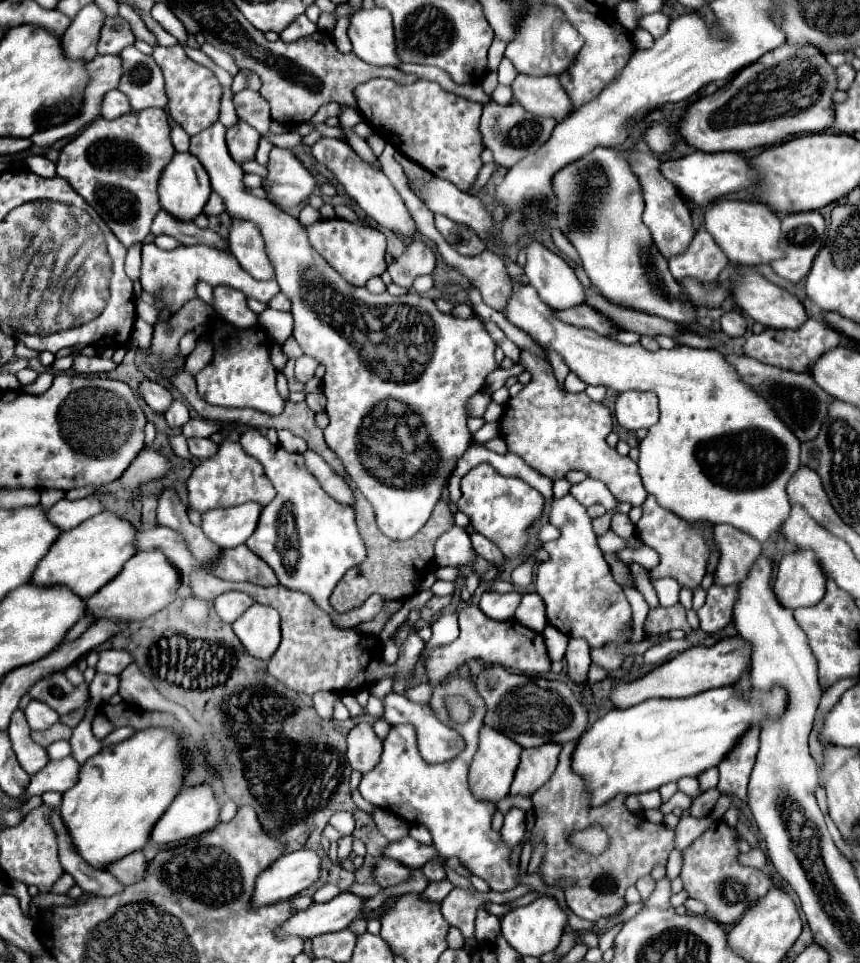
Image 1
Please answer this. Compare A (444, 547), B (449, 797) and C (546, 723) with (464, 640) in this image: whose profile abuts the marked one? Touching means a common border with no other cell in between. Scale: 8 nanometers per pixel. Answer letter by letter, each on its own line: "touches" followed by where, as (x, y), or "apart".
A: apart
B: touches (443, 680)
C: touches (505, 667)

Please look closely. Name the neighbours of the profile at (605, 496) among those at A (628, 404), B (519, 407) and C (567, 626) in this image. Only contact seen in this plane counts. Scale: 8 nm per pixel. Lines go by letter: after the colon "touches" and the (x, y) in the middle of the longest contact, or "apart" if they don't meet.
A: apart
B: touches (606, 486)
C: touches (578, 500)

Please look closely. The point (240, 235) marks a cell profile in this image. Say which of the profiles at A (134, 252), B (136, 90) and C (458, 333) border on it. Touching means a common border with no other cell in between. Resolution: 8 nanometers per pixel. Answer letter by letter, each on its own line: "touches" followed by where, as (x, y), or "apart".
A: apart
B: apart
C: touches (262, 240)

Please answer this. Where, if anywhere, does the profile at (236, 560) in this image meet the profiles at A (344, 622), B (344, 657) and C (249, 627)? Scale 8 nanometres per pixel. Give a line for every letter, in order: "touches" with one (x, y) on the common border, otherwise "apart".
A: touches (264, 561)
B: touches (240, 581)
C: apart

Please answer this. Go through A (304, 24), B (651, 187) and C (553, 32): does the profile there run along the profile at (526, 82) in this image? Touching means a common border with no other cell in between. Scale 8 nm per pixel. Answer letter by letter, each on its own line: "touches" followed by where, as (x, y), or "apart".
A: apart
B: apart
C: touches (538, 75)

